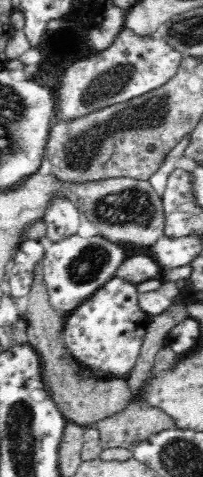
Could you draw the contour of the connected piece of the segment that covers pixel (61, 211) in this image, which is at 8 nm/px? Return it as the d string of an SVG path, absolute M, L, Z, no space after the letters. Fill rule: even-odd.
M53 198L44 218L47 223L46 243L60 242L79 232L79 217L68 199Z

